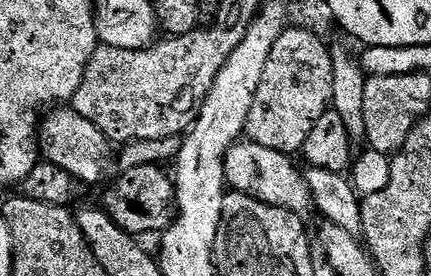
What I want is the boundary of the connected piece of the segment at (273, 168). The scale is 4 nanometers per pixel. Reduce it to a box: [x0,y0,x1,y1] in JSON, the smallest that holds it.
[226,140,314,216]

